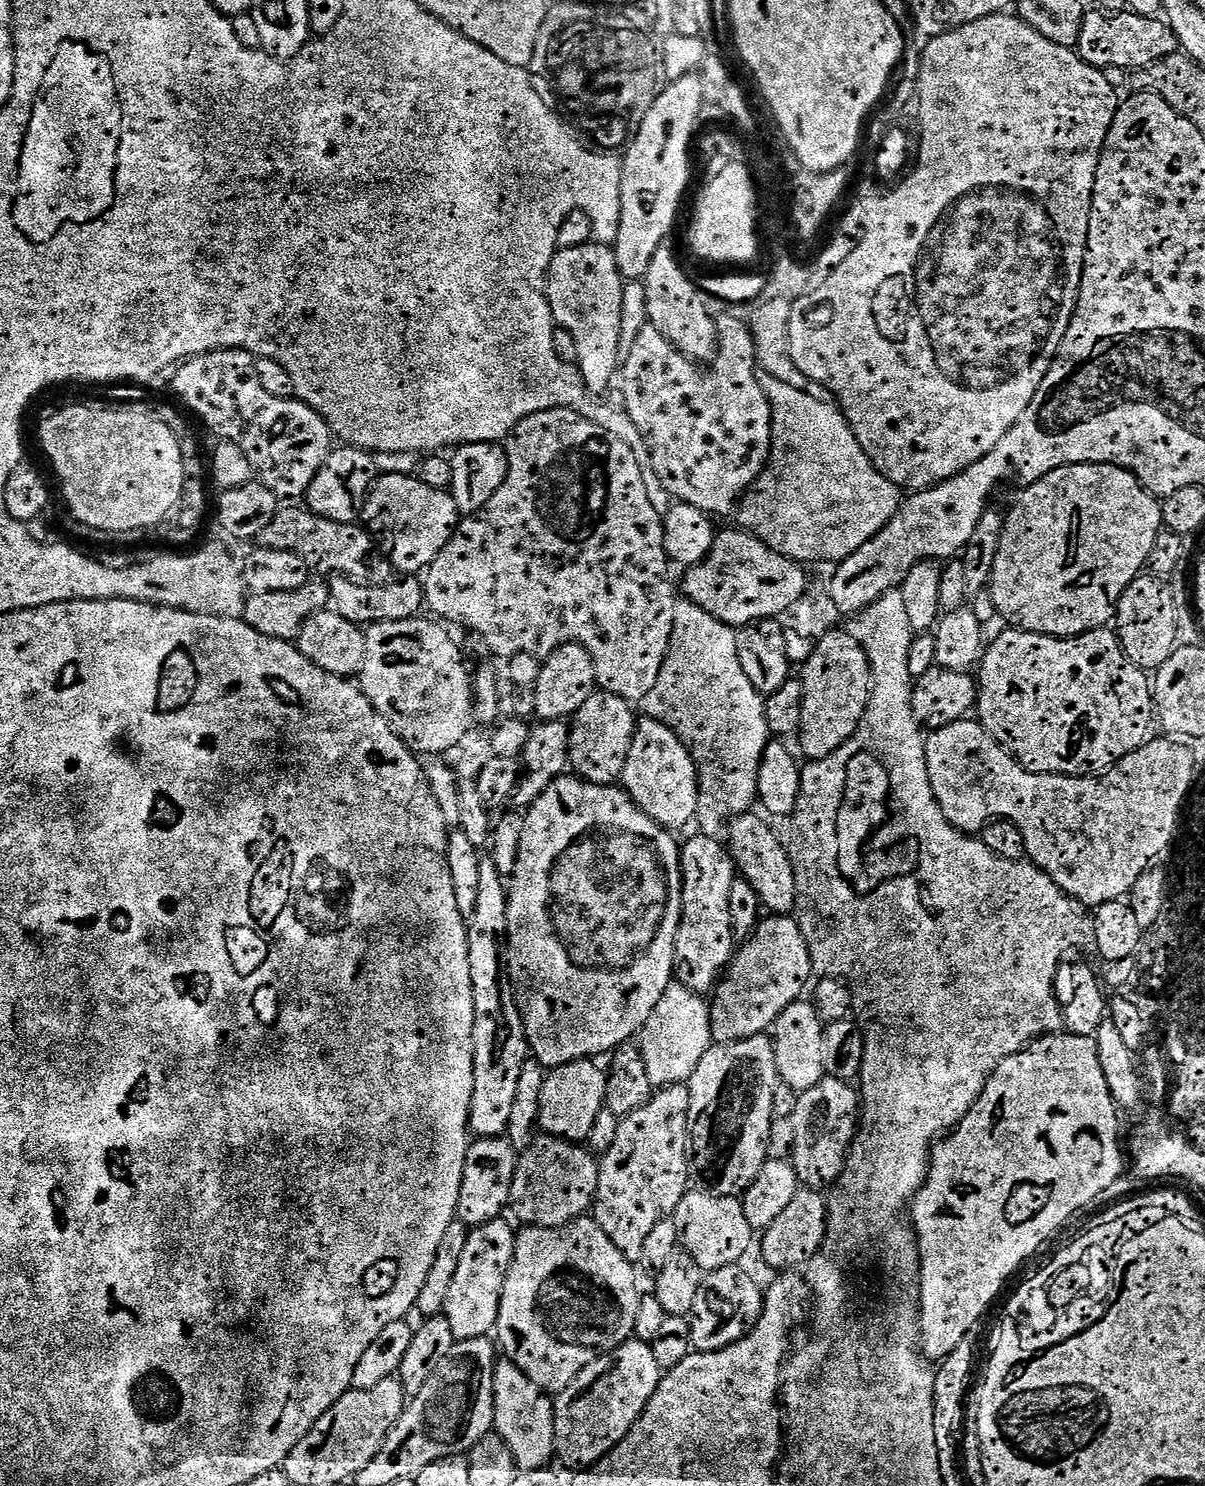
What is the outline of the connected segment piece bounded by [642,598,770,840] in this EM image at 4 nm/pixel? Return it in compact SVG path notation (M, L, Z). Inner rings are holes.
M684 598L676 605L676 617L674 618L674 634L672 641L668 647L668 653L664 659L662 670L658 674L658 682L654 682L654 690L650 690L650 694L646 694L646 698L642 702L644 708L643 715L649 720L657 720L666 726L670 726L670 730L674 730L674 734L678 734L678 738L688 748L688 752L694 758L696 763L696 770L700 773L700 801L698 802L698 810L696 811L696 820L700 824L699 831L703 835L720 840L721 837L727 833L729 822L736 819L737 816L743 816L749 811L748 808L758 800L758 793L756 787L758 786L758 770L760 769L760 759L764 753L765 746L770 743L770 733L768 730L768 723L766 722L766 710L764 705L766 703L765 697L761 696L758 690L754 690L754 686L750 682L750 678L746 678L746 670L742 670L742 662L739 656L720 652L723 648L728 650L735 649L736 637L738 635L737 629L730 624L724 624L718 618L714 618L714 614L706 614L706 610L702 610L691 600Z

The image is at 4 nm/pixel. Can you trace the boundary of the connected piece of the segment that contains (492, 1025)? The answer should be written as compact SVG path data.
M492 984L492 992L474 992L474 1098L468 1127L476 1138L503 1137L507 1133L510 1110L514 1110L516 1095L525 1079L524 1063L530 1060L528 1035L520 1030L512 1037L504 1029L504 994L506 984Z

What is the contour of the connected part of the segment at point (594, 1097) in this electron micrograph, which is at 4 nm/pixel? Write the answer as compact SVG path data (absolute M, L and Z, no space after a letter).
M595 1059L575 1060L561 1068L553 1068L548 1077L540 1084L540 1118L539 1127L547 1135L560 1140L573 1142L587 1141L594 1130L594 1122L600 1112L605 1111L606 1086L608 1074L603 1067L599 1068Z

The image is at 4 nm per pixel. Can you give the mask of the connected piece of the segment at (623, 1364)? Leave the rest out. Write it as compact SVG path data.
M647 1339L627 1340L610 1354L586 1366L572 1385L555 1397L555 1459L575 1470L595 1468L602 1457L609 1456L630 1434L650 1398L654 1398L661 1379L662 1369Z

